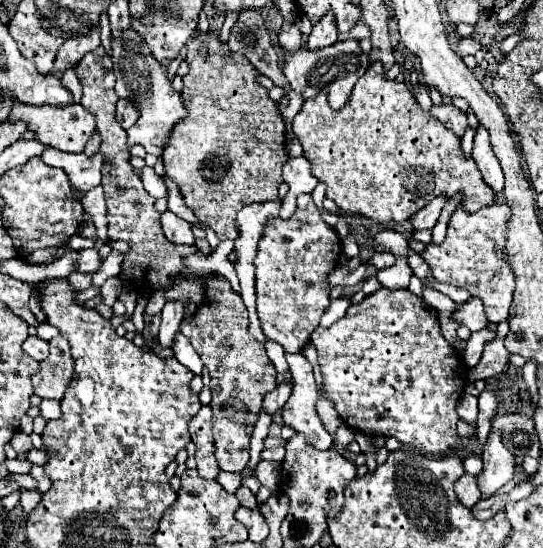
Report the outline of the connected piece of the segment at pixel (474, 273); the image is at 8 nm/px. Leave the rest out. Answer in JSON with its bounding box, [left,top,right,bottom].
[420,201,514,325]

